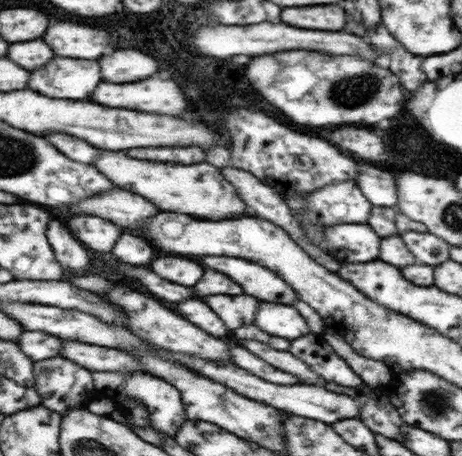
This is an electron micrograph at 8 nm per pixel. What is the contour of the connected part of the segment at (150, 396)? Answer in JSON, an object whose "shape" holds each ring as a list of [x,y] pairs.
{"shape":[[[92,372],[94,375],[95,389],[98,392],[105,392],[116,398],[131,398],[136,402],[142,402],[151,414],[152,427],[157,432],[162,432],[166,436],[174,438],[176,432],[180,430],[180,426],[186,422],[186,412],[184,412],[184,404],[180,392],[154,376],[148,374],[118,374],[118,372]]]}

